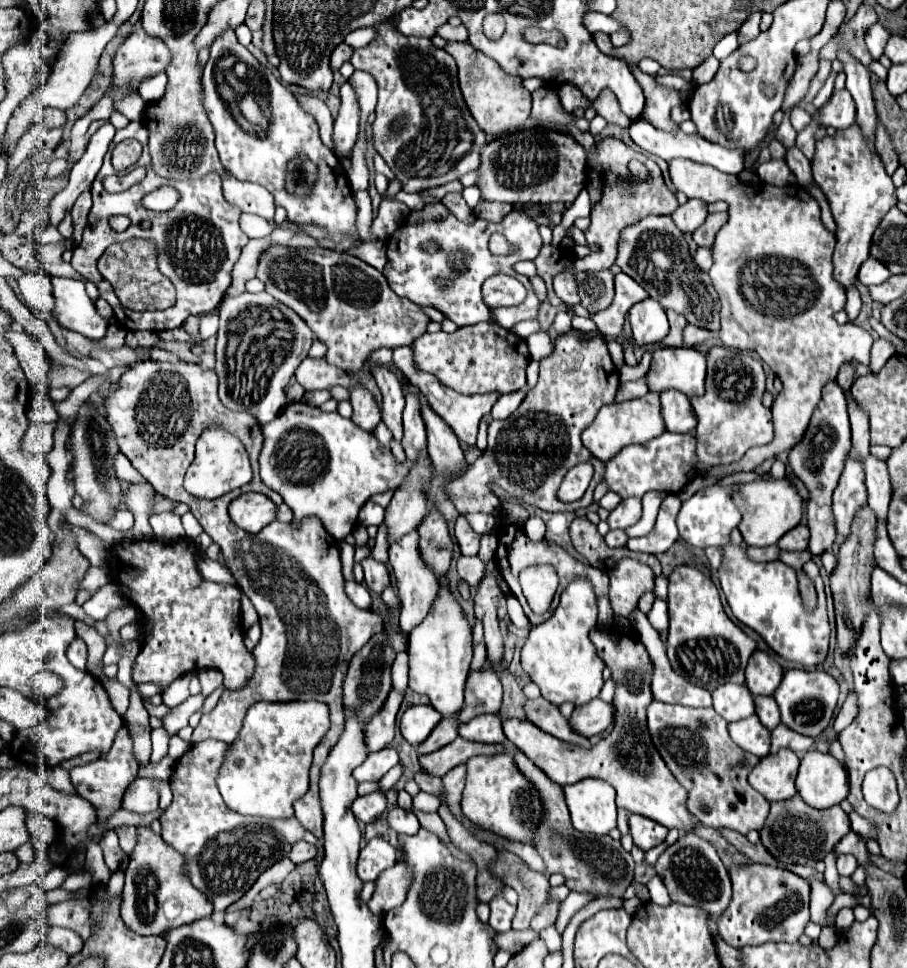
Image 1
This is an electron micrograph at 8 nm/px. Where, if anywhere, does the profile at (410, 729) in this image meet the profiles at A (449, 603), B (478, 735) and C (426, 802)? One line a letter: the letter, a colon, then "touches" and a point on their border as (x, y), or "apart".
A: touches (436, 709)
B: apart
C: apart

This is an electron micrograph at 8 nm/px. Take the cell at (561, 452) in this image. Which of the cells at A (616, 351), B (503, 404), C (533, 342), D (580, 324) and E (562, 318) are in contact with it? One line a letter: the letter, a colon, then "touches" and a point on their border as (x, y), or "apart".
A: touches (611, 358)
B: touches (513, 411)
C: touches (550, 352)
D: touches (579, 330)
E: touches (562, 334)

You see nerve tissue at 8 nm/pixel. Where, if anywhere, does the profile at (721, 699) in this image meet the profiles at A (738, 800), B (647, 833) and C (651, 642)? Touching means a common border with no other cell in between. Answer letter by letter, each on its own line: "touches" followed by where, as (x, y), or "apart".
A: touches (720, 715)
B: apart
C: touches (711, 698)

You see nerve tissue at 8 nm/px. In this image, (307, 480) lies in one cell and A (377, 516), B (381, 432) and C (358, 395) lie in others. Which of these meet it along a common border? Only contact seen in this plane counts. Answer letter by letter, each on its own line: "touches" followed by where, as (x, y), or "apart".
A: touches (360, 510)
B: touches (378, 444)
C: touches (359, 426)

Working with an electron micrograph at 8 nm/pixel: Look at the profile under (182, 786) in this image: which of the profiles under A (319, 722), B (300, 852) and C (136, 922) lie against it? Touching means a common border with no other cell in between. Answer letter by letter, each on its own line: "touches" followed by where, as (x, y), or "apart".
A: touches (234, 810)
B: touches (306, 842)
C: touches (186, 876)

